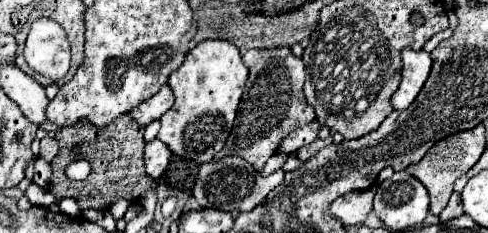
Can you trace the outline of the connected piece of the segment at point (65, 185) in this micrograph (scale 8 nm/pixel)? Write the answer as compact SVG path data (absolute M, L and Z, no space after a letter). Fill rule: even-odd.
M123 113L117 121L113 121L107 129L103 129L103 133L99 133L91 123L85 123L81 125L79 123L79 145L77 145L77 123L71 125L71 127L63 127L57 131L57 141L59 141L59 153L57 157L51 161L51 169L53 169L53 177L49 181L49 191L61 201L63 197L73 197L77 203L79 203L79 209L85 211L85 209L101 209L101 211L107 211L111 207L111 203L119 197L125 197L127 201L135 203L143 197L143 193L151 187L151 177L147 177L145 173L145 163L143 163L143 149L145 149L145 141L143 141L143 127L137 125L129 113ZM71 147L79 147L79 155L73 155L71 153ZM77 159L85 159L89 161L91 165L91 173L87 177L87 181L71 181L67 175L65 175L65 169L67 165L71 165L73 161Z

